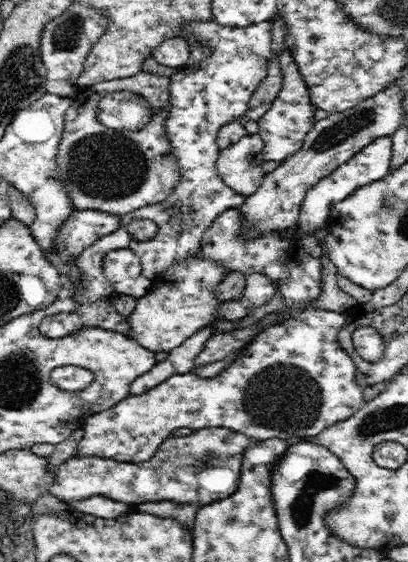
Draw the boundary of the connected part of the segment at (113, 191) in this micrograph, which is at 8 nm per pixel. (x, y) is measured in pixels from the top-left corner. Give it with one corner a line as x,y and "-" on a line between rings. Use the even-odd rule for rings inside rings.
145,71
137,72
126,79
114,79
93,84
91,87
79,88
72,98
71,107
65,115
59,151
57,152
57,179
67,190
73,208
107,212
122,216
128,211
148,205
164,202
170,193
177,187
180,167
177,166
176,155
173,154
168,137
166,136
166,118
170,112
171,98
168,92
170,76
161,76
-
129,90
143,96
152,107
152,117
144,128
137,131
126,131
104,127
97,118
96,108
104,96
115,94
118,91

